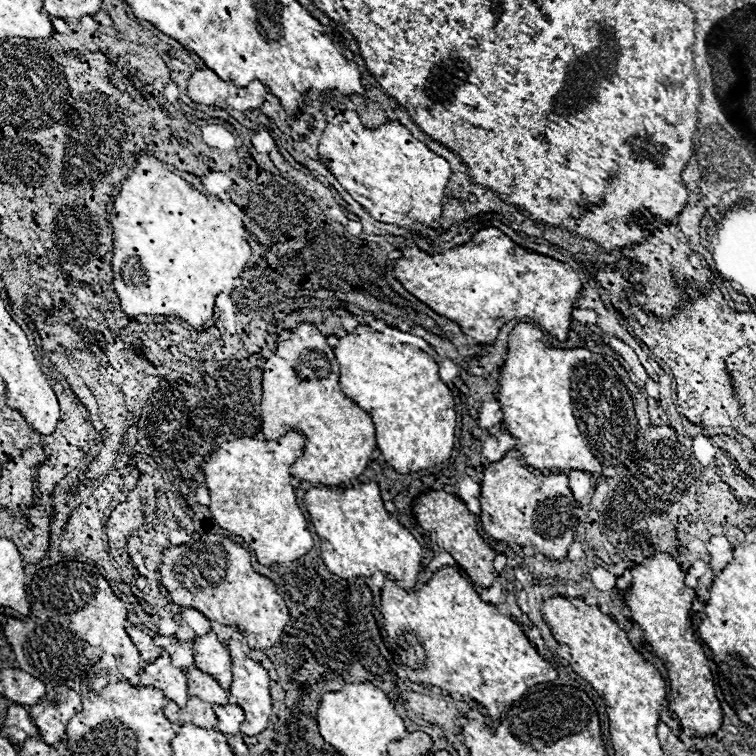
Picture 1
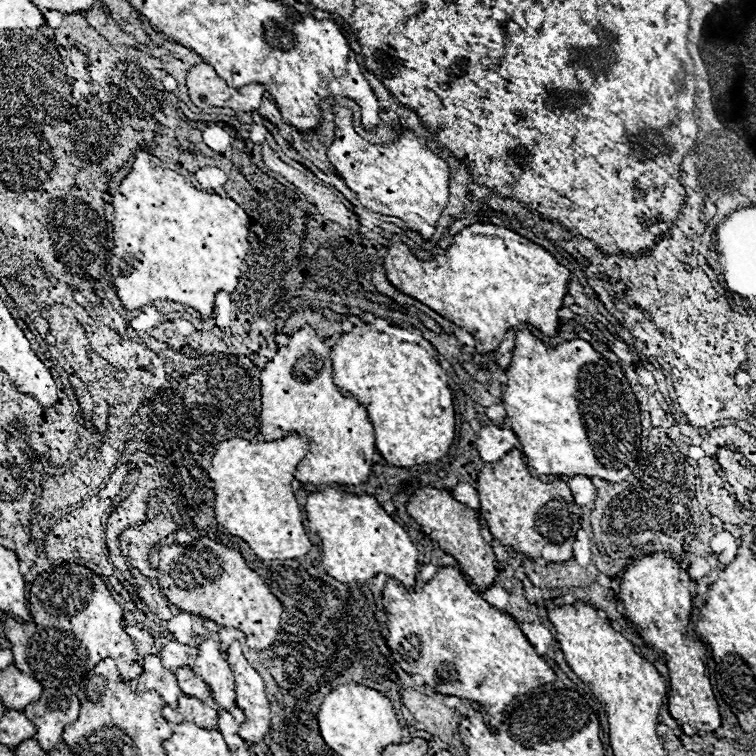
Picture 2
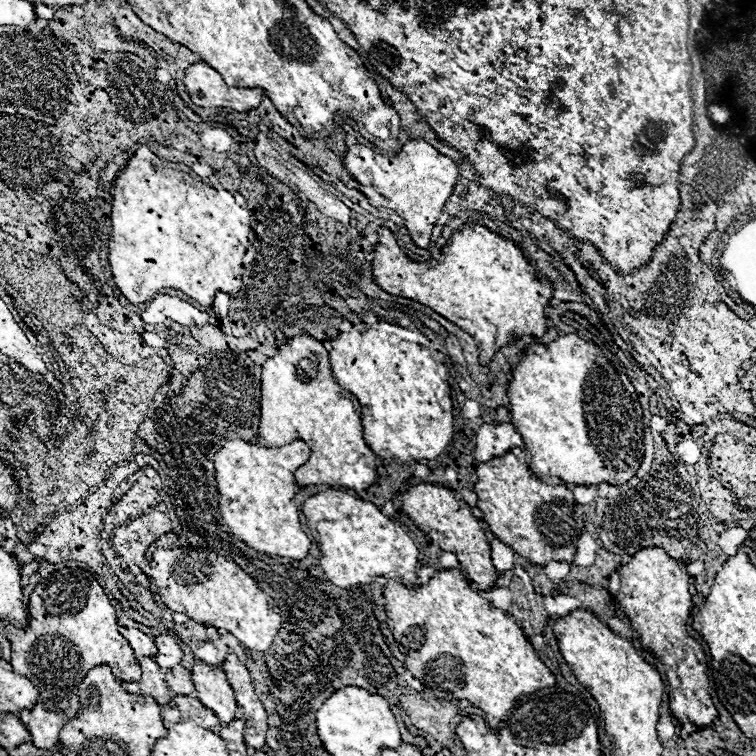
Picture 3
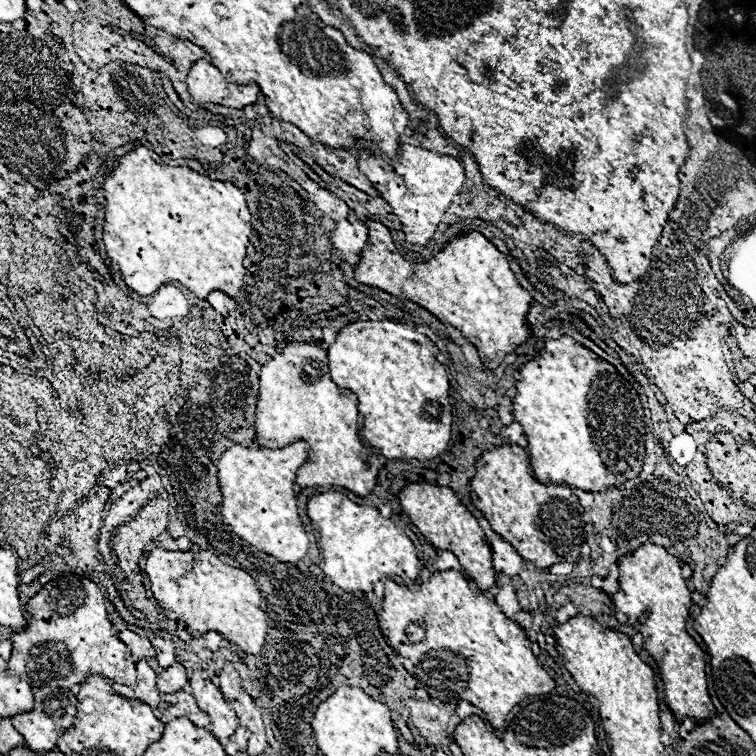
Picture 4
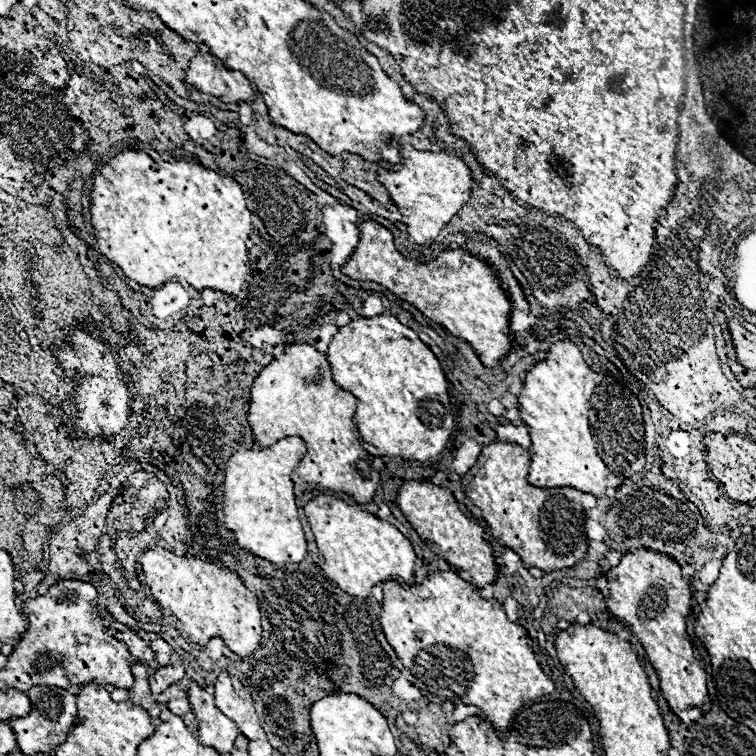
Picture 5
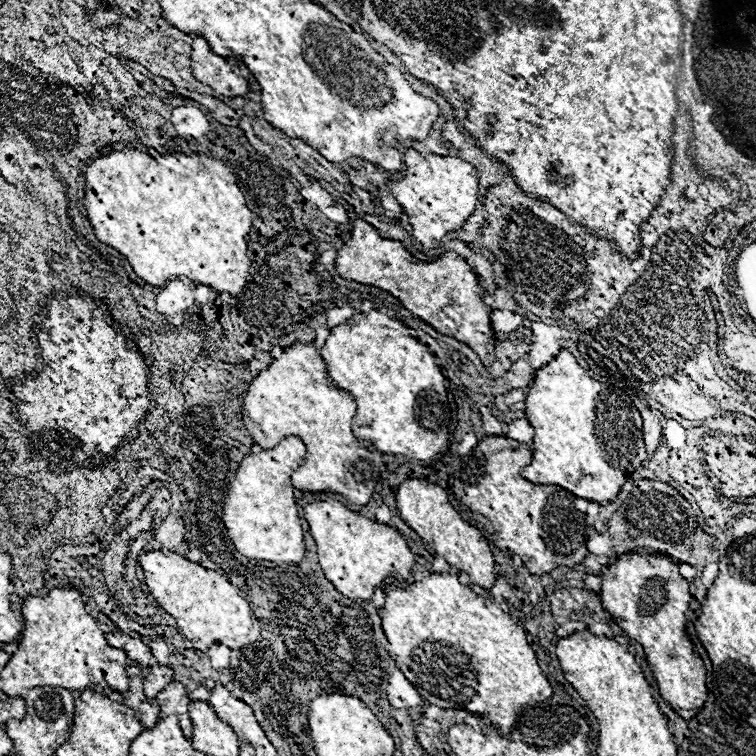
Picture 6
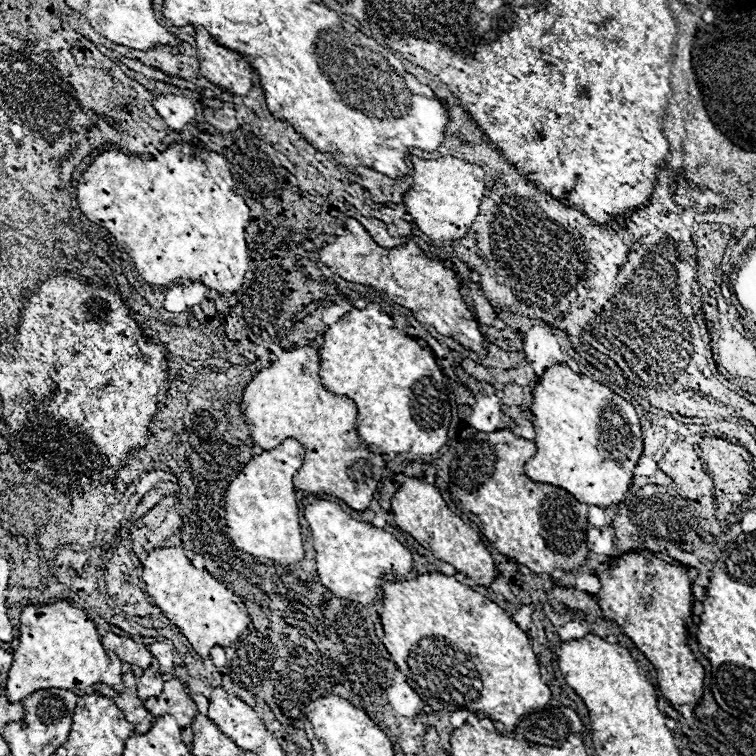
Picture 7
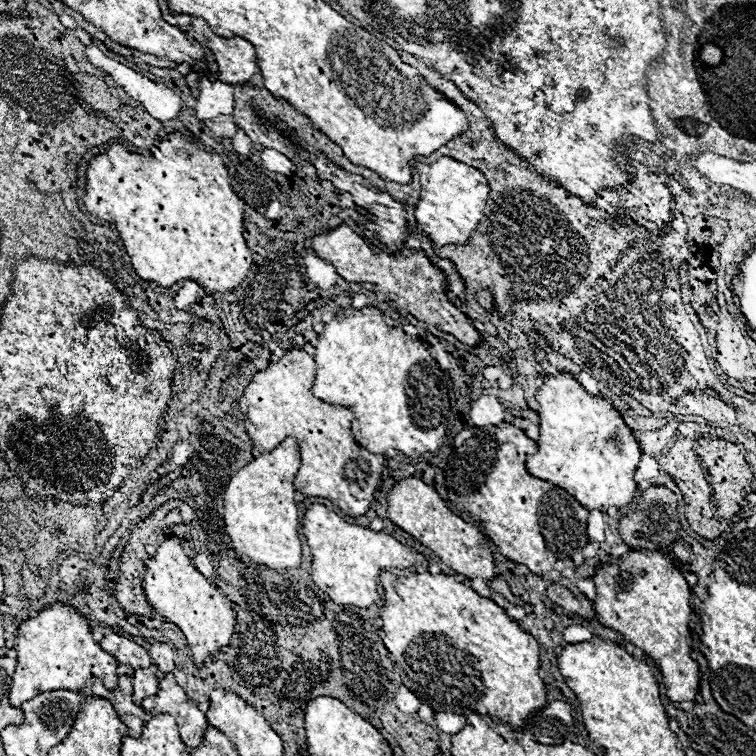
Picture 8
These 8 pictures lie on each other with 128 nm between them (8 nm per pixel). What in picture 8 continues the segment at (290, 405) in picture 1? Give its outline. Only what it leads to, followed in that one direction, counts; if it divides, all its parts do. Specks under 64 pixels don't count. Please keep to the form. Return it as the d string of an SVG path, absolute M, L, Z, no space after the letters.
M296 348L286 352L276 364L256 372L240 398L240 410L246 416L246 432L260 454L274 450L288 436L298 438L302 466L294 480L294 488L306 496L332 500L348 516L364 516L374 500L386 456L366 452L354 440L350 432L354 412L350 408L324 402L312 394L314 372L314 358Z

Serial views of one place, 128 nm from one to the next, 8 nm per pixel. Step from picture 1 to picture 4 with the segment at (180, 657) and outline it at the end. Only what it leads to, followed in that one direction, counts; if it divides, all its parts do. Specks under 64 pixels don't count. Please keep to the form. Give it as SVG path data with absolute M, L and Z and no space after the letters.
M150 638L154 650L156 650L156 660L160 662L162 668L168 668L174 660L176 660L176 646L172 640L166 640L166 638Z

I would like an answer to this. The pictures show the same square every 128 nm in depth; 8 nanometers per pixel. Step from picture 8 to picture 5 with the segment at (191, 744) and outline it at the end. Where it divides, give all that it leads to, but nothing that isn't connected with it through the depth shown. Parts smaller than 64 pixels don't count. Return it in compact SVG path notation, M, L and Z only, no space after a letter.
M172 684L172 688L166 688L162 694L158 694L156 700L166 704L166 708L172 714L180 716L184 720L184 724L188 724L188 728L192 728L192 730L200 728L200 722L196 720L196 716L192 712L192 706L188 702L188 694L184 690L180 690L176 684Z

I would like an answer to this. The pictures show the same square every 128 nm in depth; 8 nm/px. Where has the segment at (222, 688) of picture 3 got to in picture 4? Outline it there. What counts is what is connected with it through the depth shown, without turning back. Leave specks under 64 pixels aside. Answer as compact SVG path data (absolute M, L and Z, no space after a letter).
M194 670L190 674L190 692L196 698L198 708L204 708L204 712L208 712L210 722L212 722L210 732L214 736L220 736L220 742L224 744L238 726L238 716L234 708L224 698L218 684L202 676L202 670Z

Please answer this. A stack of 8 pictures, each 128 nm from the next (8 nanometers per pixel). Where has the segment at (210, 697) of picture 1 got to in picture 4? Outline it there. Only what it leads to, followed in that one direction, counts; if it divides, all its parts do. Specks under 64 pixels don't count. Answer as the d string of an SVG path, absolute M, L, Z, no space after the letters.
M174 662L172 666L164 668L158 674L158 688L164 694L178 692L178 690L186 690L188 688L188 674L186 674L184 666L180 662Z

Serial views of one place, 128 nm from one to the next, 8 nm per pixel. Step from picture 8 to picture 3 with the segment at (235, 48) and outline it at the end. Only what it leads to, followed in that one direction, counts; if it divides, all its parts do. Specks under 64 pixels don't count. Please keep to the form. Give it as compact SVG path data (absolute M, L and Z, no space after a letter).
M202 60L188 66L184 74L186 90L194 104L202 108L232 108L236 112L248 112L258 108L264 92L260 88L234 88L228 86L222 76L204 64Z

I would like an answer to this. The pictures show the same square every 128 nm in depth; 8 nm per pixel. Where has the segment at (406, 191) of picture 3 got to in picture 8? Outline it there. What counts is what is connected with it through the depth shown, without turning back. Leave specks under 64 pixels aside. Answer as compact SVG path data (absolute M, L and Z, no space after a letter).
M438 158L432 164L414 164L420 174L420 198L414 208L414 218L418 228L430 236L436 246L464 244L470 238L476 224L482 218L488 200L488 180L478 170L454 158Z

